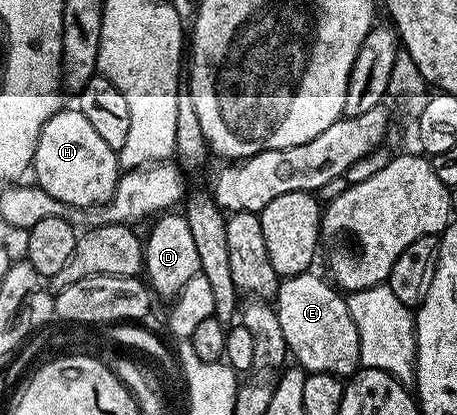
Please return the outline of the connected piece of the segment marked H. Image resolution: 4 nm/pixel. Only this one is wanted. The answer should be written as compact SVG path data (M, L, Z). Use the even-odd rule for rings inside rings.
M57 110L56 114L50 116L46 121L46 125L38 137L31 170L36 171L35 182L41 189L68 207L73 209L98 207L114 193L116 180L120 178L122 168L118 162L117 152L112 151L110 145L106 145L106 141L102 141L102 137L98 137L98 132L91 127L90 121L86 121L86 117L82 117L80 110L71 110Z

